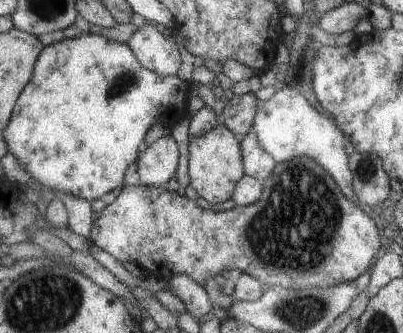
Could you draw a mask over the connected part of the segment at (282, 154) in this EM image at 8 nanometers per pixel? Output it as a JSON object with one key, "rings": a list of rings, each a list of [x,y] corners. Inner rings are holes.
{"rings":[[[283,84],[277,86],[276,92],[268,101],[260,102],[249,128],[258,146],[270,155],[275,162],[290,159],[293,156],[307,156],[314,159],[323,169],[326,169],[338,185],[342,185],[342,193],[354,204],[358,199],[354,196],[352,171],[348,167],[348,156],[342,145],[342,133],[332,123],[330,117],[313,109],[298,91],[292,86]]]}

